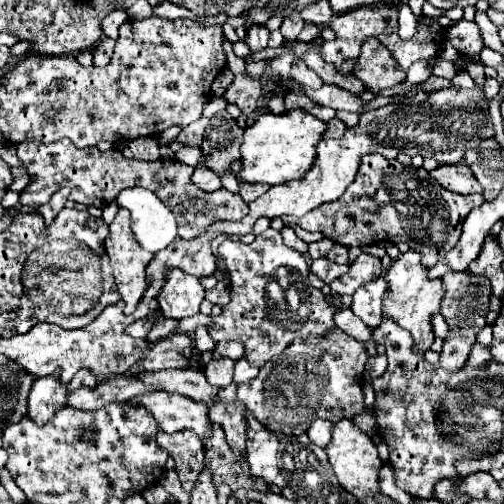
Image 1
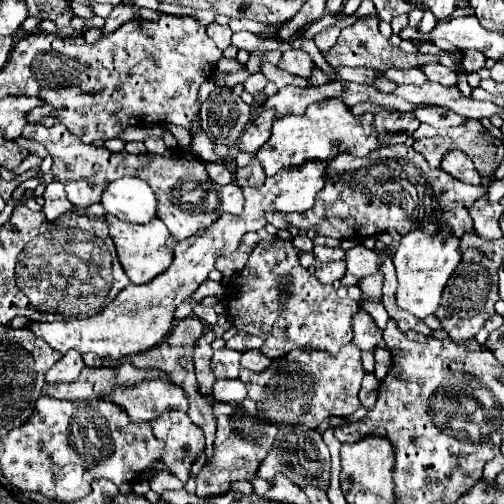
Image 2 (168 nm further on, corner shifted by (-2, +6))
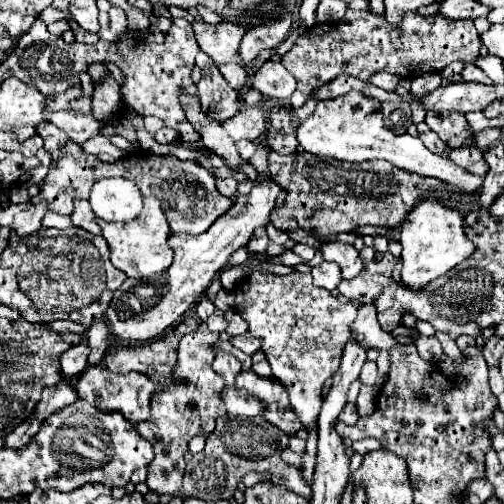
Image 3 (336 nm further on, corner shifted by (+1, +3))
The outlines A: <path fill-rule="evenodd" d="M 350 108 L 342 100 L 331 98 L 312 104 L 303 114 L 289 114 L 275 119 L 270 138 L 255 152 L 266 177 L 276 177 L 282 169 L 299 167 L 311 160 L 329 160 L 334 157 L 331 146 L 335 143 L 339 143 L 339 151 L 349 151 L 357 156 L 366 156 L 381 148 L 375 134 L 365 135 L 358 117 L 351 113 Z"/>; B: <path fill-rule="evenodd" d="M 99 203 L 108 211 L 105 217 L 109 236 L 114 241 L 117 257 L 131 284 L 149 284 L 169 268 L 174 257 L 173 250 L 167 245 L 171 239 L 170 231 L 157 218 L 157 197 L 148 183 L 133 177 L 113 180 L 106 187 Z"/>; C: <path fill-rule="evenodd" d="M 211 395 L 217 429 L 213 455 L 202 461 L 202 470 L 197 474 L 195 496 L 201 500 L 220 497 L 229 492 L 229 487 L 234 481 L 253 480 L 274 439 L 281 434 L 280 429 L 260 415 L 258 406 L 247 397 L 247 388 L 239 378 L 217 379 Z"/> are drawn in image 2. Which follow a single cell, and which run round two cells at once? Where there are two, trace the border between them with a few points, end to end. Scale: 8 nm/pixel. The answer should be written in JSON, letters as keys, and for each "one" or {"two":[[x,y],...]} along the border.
{"A":"one","B":{"two":[[108,215],[113,214],[126,221],[143,224],[157,218]]},"C":{"two":[[246,397],[234,401],[213,401]]}}

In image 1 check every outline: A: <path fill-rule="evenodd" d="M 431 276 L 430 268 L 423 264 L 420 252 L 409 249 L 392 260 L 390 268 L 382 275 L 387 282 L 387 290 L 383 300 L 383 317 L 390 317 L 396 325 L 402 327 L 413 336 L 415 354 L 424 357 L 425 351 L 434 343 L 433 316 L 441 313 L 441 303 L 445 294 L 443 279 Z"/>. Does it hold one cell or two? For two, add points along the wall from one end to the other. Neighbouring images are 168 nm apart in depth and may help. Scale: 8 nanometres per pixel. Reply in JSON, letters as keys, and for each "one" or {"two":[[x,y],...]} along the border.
{"A":"one"}

